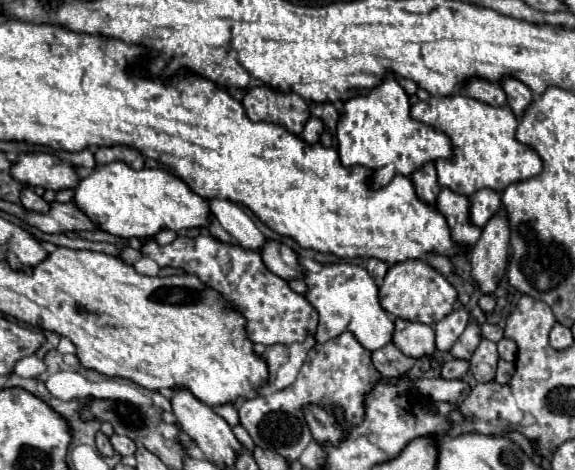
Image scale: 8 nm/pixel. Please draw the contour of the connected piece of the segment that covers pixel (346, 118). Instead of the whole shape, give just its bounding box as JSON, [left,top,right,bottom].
[338,76,452,188]

